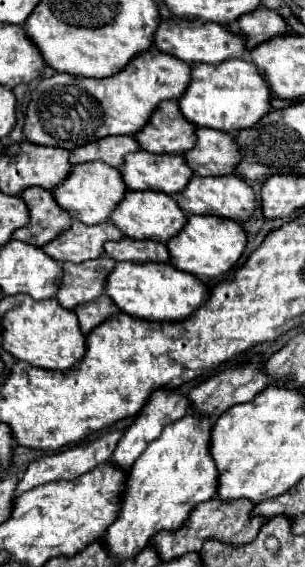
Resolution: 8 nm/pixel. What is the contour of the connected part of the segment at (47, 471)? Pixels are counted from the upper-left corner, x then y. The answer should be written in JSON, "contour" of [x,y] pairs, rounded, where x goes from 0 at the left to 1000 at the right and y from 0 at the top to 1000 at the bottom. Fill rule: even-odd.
{"contour":[[[367,758],[367,762],[348,762],[341,769],[302,776],[302,780],[282,780],[282,783],[249,783],[249,787],[230,787],[190,801],[151,801],[138,804],[131,811],[105,815],[79,836],[79,843],[66,847],[59,861],[52,861],[52,875],[118,861],[118,857],[138,857],[138,854],[157,854],[157,850],[177,850],[177,847],[197,847],[197,843],[243,843],[243,840],[269,840],[282,832],[295,832],[302,825],[315,825],[321,818],[334,815],[354,815],[367,808],[367,797],[387,783],[387,776],[400,772],[407,758]]]}

